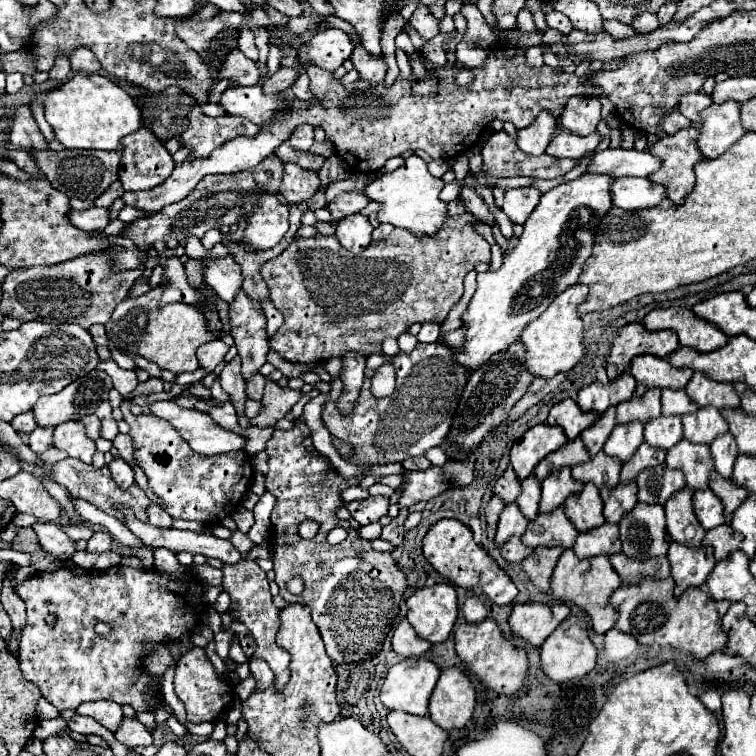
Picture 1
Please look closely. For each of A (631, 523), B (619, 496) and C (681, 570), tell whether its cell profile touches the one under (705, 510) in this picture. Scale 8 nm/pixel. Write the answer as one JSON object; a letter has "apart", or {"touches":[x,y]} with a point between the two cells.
{"A":"apart","B":"apart","C":"apart"}

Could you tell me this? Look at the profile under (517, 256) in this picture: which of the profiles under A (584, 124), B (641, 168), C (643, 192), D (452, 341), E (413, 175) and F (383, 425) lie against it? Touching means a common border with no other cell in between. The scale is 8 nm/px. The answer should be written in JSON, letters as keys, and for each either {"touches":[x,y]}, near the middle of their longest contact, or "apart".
{"A":"apart","B":{"touches":[602,173]},"C":{"touches":[610,192]},"D":{"touches":[465,335]},"E":"apart","F":{"touches":[459,361]}}

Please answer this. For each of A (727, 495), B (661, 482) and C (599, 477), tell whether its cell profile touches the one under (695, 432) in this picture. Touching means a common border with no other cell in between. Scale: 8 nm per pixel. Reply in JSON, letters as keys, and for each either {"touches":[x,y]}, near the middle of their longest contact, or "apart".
{"A":"apart","B":"apart","C":"apart"}

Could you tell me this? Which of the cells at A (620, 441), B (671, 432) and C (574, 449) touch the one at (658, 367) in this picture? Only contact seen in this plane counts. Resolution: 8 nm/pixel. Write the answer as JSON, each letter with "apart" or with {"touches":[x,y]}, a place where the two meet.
{"A":"apart","B":"apart","C":"apart"}

